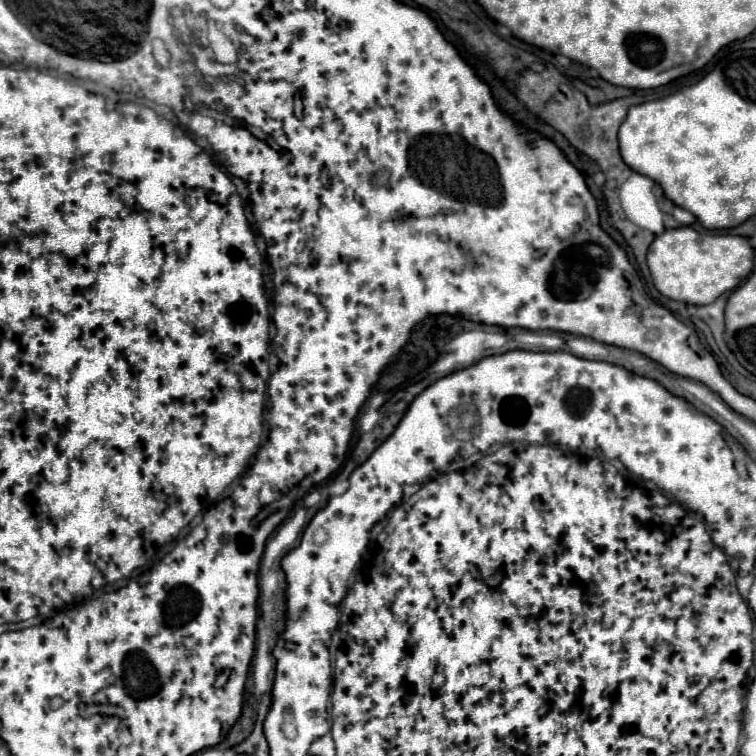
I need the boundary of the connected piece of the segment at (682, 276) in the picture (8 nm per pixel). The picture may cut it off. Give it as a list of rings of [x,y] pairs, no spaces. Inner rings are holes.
[[[690,226],[664,230],[648,248],[648,268],[654,286],[666,298],[686,304],[712,304],[720,294],[740,286],[752,272],[754,250],[742,236],[700,234]]]

